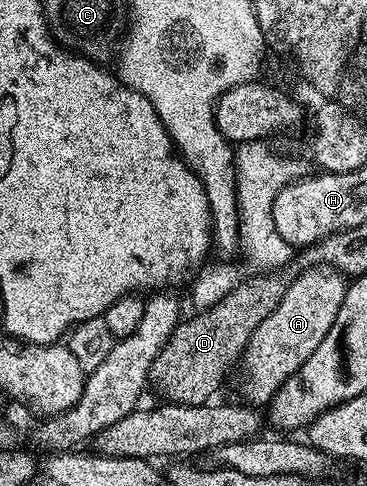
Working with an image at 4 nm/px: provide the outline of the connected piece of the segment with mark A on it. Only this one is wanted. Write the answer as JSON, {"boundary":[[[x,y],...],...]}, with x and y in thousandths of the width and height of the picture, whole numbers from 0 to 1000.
{"boundary":[[[902,545],[845,549],[815,560],[820,566],[787,580],[768,619],[692,677],[681,702],[665,712],[665,813],[684,835],[708,842],[741,827],[741,817],[774,786],[828,749],[834,735],[877,710],[877,693],[899,685],[943,597],[940,568]]]}

